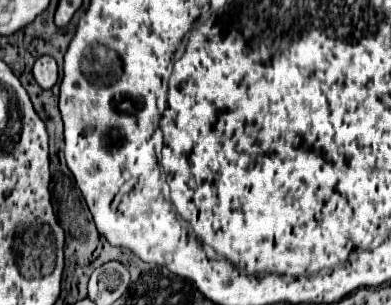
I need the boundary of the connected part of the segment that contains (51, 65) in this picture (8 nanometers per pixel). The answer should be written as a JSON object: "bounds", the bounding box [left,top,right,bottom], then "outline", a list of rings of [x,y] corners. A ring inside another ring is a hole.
{"bounds":[32,55,58,89],"outline":[[[50,55],[40,57],[34,63],[32,75],[42,89],[52,89],[54,83],[58,81],[58,65],[56,65],[54,57],[50,57]]]}

